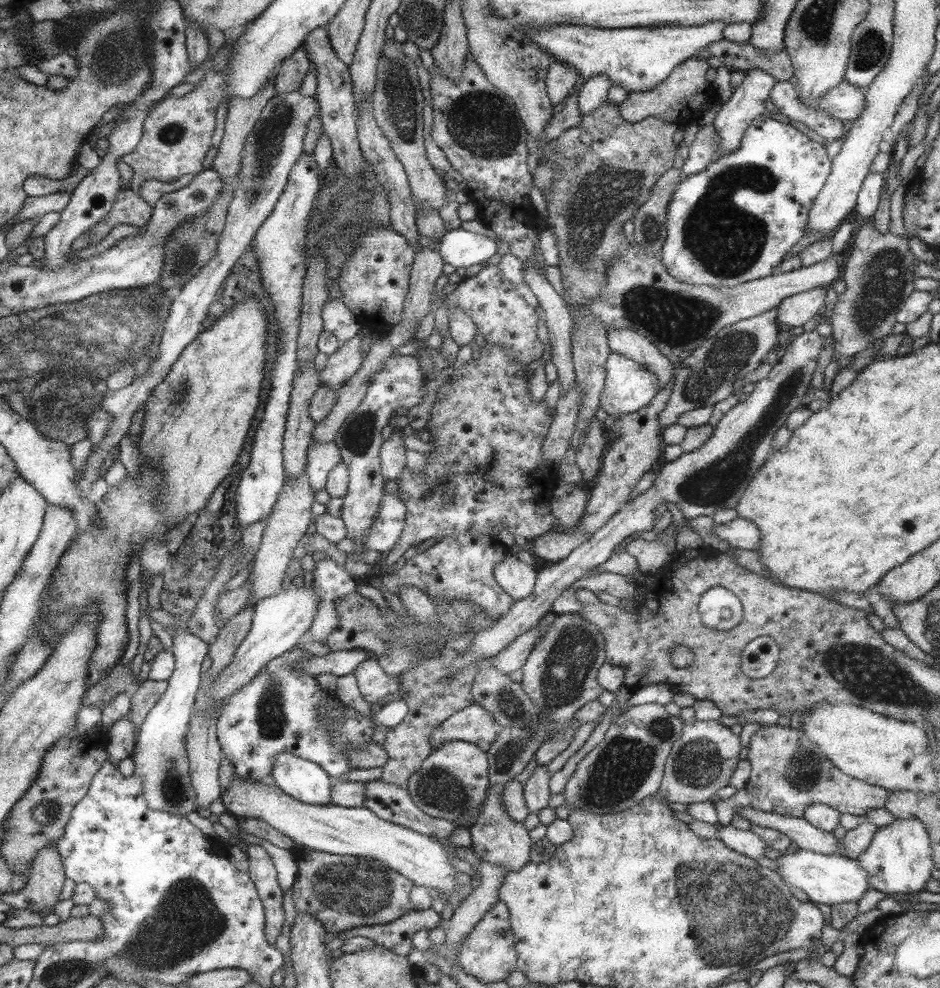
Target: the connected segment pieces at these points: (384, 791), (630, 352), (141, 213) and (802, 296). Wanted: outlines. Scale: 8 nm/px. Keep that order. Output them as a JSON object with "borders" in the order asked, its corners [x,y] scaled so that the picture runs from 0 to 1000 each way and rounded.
{"borders":[[[[399,788],[387,791],[387,814],[405,829],[424,833],[448,845],[463,846],[473,850],[480,844],[484,833],[461,828],[448,822],[436,809],[431,797]]],[[[666,332],[646,334],[646,345],[650,356],[665,359],[665,362],[682,367],[690,377],[698,379],[702,392],[716,383],[718,371],[714,365],[691,343],[678,335]]],[[[131,191],[124,195],[120,211],[116,217],[104,227],[98,230],[98,247],[110,245],[116,235],[127,229],[136,227],[153,230],[163,219],[163,207],[154,204],[148,195],[139,191]]],[[[873,289],[834,302],[827,310],[826,327],[835,330],[852,330],[876,310],[878,293]]]]}

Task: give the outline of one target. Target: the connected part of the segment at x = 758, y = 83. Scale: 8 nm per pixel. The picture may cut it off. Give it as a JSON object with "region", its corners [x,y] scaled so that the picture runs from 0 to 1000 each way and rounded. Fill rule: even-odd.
{"region":[[[801,69],[791,73],[790,82],[781,89],[774,101],[766,104],[766,109],[756,126],[761,130],[763,140],[765,140],[762,155],[757,163],[774,153],[781,153],[786,150],[786,144],[793,135],[793,131],[797,128],[797,123],[807,116],[816,114],[812,105],[818,99],[820,90],[824,84],[826,82],[818,75],[815,75],[812,71],[807,71],[807,69]]]}

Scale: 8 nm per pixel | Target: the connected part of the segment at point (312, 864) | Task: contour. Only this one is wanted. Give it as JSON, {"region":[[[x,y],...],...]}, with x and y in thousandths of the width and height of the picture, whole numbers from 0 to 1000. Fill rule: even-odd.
{"region":[[[324,860],[323,864],[326,867],[318,868],[315,872],[317,882],[314,893],[309,897],[313,921],[317,925],[332,926],[346,942],[357,945],[381,937],[410,935],[439,921],[435,913],[435,902],[441,894],[417,878],[410,877],[409,872],[387,870],[384,867],[361,867],[338,861],[332,861],[332,867],[329,868],[329,860]]]}

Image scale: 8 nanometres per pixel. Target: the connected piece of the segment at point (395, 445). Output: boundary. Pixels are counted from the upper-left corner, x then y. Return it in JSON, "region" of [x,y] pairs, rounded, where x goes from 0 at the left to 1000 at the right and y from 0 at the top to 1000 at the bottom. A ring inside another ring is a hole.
{"region":[[[416,432],[417,440],[412,446],[406,446],[405,453],[402,457],[402,463],[404,464],[404,478],[407,484],[407,487],[418,487],[421,486],[429,477],[429,474],[432,474],[431,471],[431,461],[428,443],[424,436],[424,432]]]}

